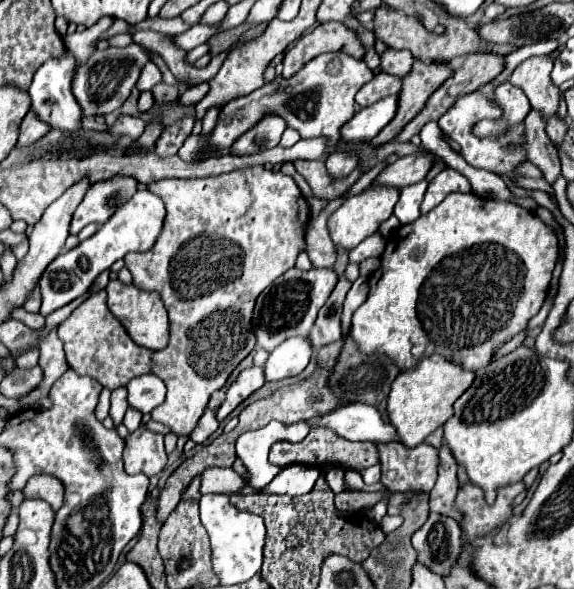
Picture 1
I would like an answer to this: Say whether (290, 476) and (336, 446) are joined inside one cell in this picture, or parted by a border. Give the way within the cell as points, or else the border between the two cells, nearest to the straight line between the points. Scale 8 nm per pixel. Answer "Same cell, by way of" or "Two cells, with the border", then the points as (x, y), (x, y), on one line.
Two cells, with the border (281, 468), (285, 468), (294, 464), (299, 464), (318, 467), (322, 469)

